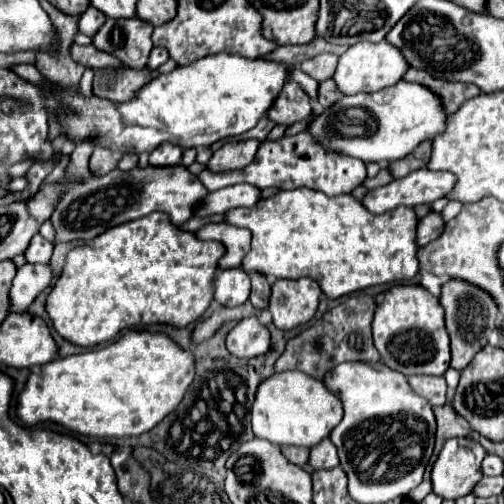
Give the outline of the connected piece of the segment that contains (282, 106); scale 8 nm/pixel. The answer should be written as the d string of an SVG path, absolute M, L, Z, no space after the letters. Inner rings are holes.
M288 80L282 86L282 92L276 96L274 104L266 112L266 116L278 126L280 124L290 126L294 122L306 120L310 114L312 114L312 106L310 106L308 94L300 88L300 84L292 80Z

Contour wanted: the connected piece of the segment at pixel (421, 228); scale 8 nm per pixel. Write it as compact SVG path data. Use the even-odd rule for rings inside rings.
M428 214L418 222L418 230L416 230L416 240L418 246L426 246L428 242L436 240L440 234L444 232L444 222L440 218L440 214Z

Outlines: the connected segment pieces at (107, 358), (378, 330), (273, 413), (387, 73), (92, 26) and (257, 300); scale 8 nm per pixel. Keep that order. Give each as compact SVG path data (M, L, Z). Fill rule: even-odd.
M130 330L114 344L52 360L34 368L16 398L16 416L26 426L54 422L66 430L86 436L140 436L164 420L182 400L186 388L194 380L194 356L182 350L162 332Z
M418 284L392 286L386 292L384 302L376 308L373 317L372 337L382 362L404 376L442 376L450 366L450 340L444 326L444 308L436 296Z
M288 370L266 378L256 392L252 404L252 430L258 438L278 446L304 446L312 448L342 420L340 400L316 378L298 370Z
M382 40L378 44L372 42L358 42L350 46L340 58L334 72L334 82L342 94L358 94L358 92L378 92L382 88L394 86L402 80L404 72L408 70L408 64L398 48L394 48L390 42Z
M90 6L78 20L78 26L80 26L80 32L86 34L86 36L94 36L100 26L106 22L106 16L102 16L102 12L98 12L94 6Z
M252 272L250 280L252 280L252 292L250 292L252 306L256 310L266 310L270 298L270 280L258 272Z

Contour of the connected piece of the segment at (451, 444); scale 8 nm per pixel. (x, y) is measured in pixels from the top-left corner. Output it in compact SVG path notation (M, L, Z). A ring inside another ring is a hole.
M470 438L448 440L432 466L432 488L440 498L456 500L472 492L482 478L480 464L486 450Z

